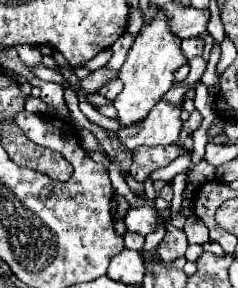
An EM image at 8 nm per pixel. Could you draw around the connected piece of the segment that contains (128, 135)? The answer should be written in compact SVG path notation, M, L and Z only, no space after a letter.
M158 101L138 125L120 125L116 137L130 151L140 145L178 145L178 133L182 129L180 111L182 107L172 107L166 101Z

